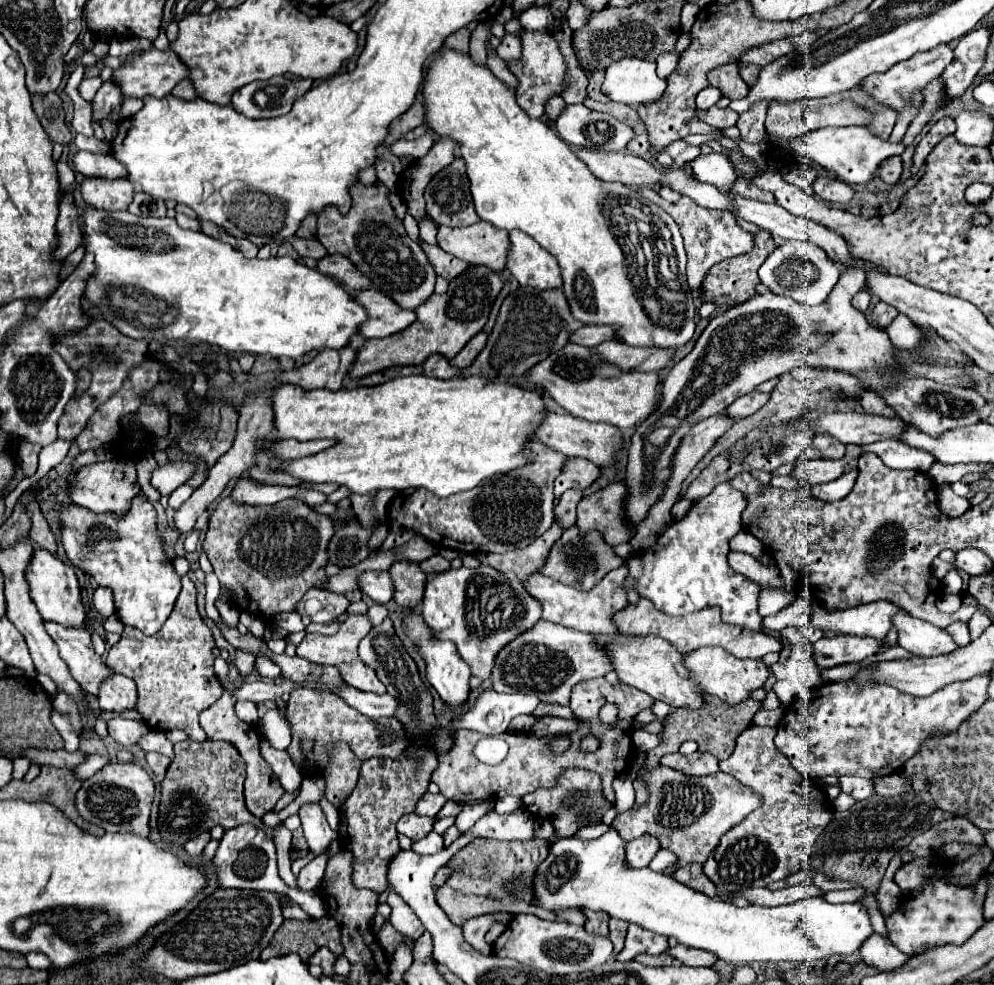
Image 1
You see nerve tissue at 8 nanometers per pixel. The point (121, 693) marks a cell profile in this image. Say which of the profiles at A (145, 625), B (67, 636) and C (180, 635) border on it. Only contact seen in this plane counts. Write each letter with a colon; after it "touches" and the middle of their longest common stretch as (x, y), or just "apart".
A: apart
B: touches (100, 684)
C: touches (132, 681)

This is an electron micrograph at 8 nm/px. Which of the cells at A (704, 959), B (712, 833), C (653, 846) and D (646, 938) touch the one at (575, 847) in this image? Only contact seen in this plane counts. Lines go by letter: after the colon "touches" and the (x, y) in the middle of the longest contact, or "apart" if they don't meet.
A: touches (700, 949)
B: touches (617, 832)
C: touches (639, 868)
D: touches (648, 929)

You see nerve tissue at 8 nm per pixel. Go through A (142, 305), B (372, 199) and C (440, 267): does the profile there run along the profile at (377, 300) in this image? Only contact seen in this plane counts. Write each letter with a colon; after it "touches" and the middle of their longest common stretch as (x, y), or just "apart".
A: touches (364, 311)
B: touches (392, 299)
C: apart

